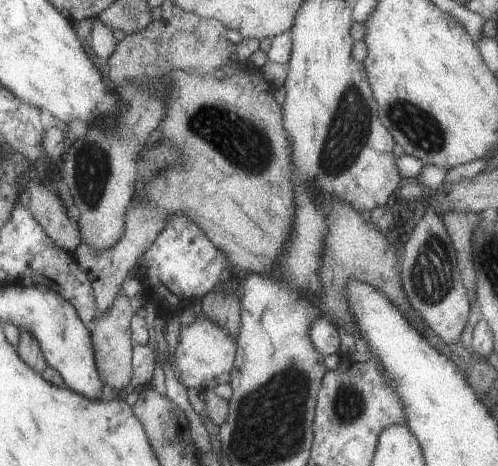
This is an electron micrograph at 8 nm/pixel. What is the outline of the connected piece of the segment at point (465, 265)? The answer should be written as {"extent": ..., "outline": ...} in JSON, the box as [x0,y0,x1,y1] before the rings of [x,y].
{"extent":[440,212,479,302],"outline":[[[443,212],[440,215],[447,234],[451,239],[454,251],[456,252],[457,266],[461,274],[461,284],[465,286],[469,302],[473,302],[475,294],[475,272],[473,266],[473,246],[471,246],[471,232],[479,224],[478,212]]]}

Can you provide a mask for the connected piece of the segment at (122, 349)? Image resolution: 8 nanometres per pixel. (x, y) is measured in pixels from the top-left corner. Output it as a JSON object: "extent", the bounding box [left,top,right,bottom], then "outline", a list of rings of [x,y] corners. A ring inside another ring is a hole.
{"extent":[90,288,134,391],"outline":[[[121,288],[117,293],[117,298],[113,300],[113,306],[110,306],[105,314],[95,315],[93,328],[90,332],[98,374],[104,385],[116,391],[125,388],[129,384],[132,373],[133,342],[130,336],[130,320],[134,314],[133,308],[129,305],[129,299],[124,295]]]}

